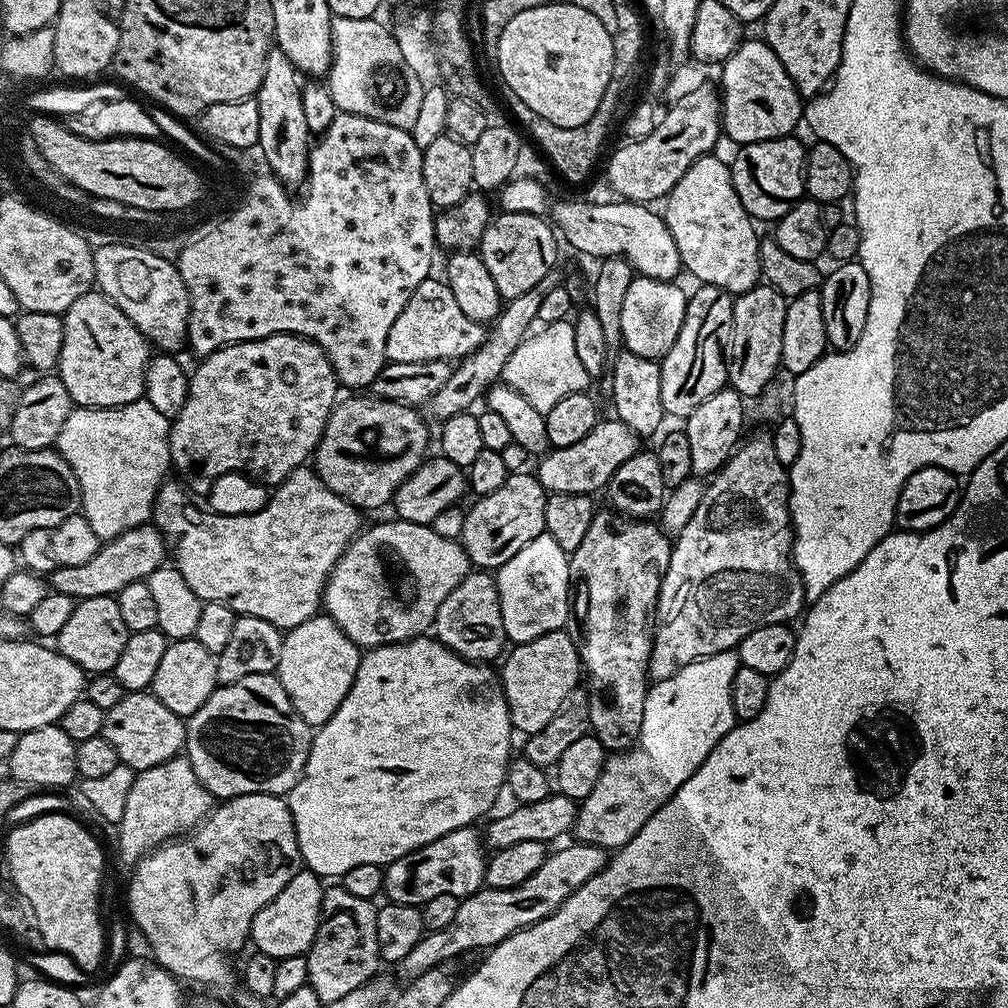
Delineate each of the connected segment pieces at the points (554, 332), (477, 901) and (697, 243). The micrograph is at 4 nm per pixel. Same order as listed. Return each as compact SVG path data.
M571 319L545 324L541 332L533 331L525 336L524 341L510 354L510 362L506 362L503 383L518 390L534 410L547 413L566 398L566 394L588 392L590 377L586 374L582 362L578 359L578 345L574 342L574 326Z
M571 842L565 848L549 851L547 858L518 886L509 888L489 888L487 886L479 888L474 894L463 897L458 911L454 913L454 918L442 930L425 932L424 937L406 954L406 958L399 960L394 965L394 972L400 982L407 982L418 978L418 974L426 974L426 970L439 968L447 965L448 960L455 956L464 956L467 952L476 952L479 948L490 950L496 944L500 944L506 938L510 938L518 930L529 928L532 924L537 924L542 918L546 918L578 886L590 882L594 874L598 874L608 862L609 853L603 848L593 844L581 844Z
M716 154L698 158L690 166L690 170L686 170L686 174L682 174L682 178L678 178L678 186L674 186L674 190L668 193L663 201L662 215L674 238L674 246L678 246L683 271L689 272L696 282L718 286L733 294L745 292L761 283L761 237L756 236L757 225L742 206L742 202L738 198L738 190L734 190L731 167L725 161L723 164Z

